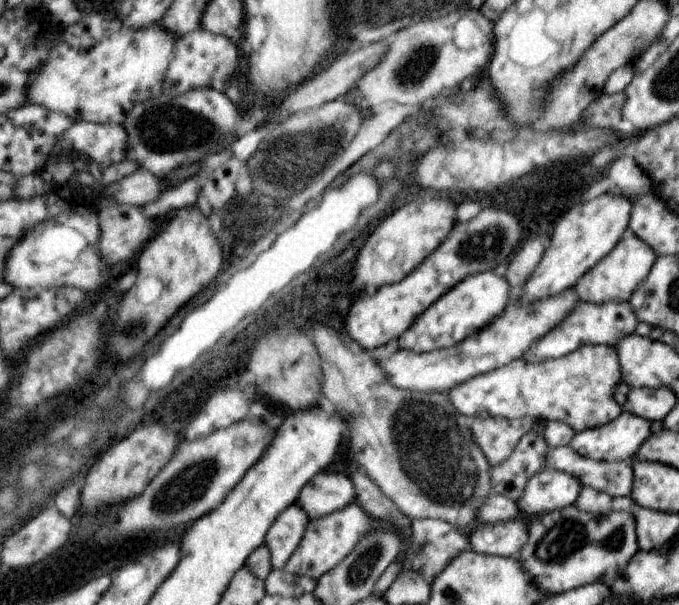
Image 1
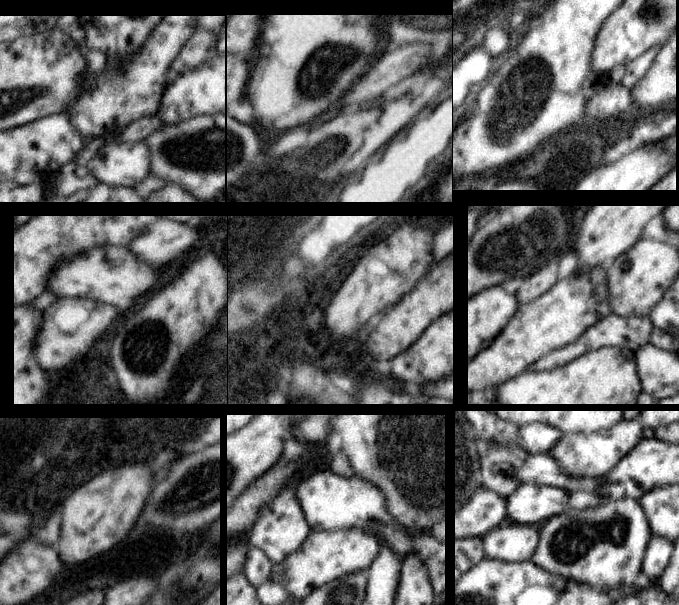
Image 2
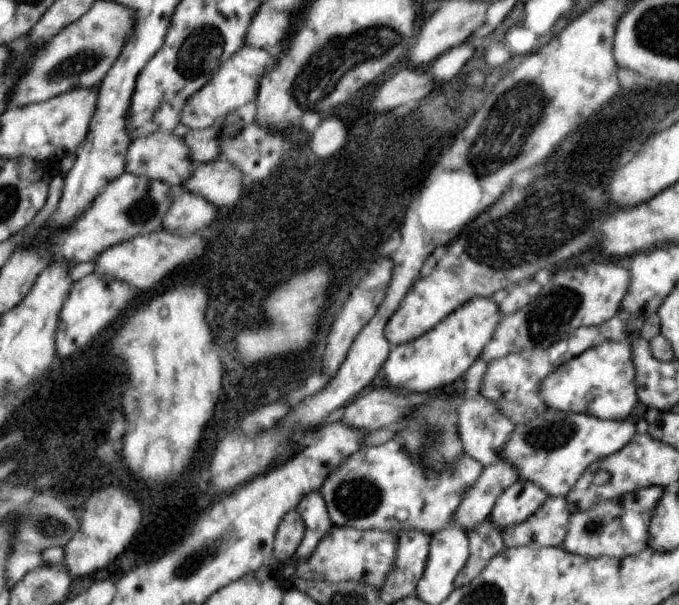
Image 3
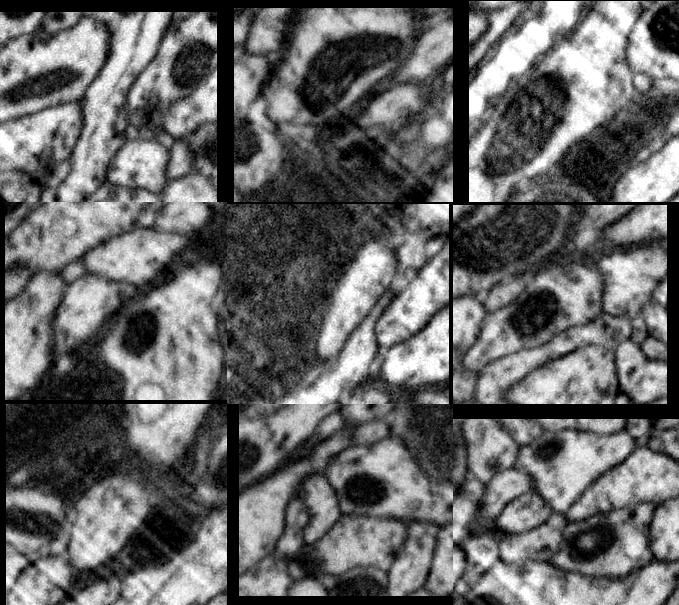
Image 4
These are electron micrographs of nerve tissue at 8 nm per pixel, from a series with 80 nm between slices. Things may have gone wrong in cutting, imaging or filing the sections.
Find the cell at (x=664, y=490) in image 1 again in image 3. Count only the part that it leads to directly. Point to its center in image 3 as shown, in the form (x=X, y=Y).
(x=671, y=525)

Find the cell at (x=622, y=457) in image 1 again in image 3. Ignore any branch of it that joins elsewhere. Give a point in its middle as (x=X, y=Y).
(x=554, y=451)

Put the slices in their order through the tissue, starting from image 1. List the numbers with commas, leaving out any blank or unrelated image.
1, 2, 4, 3

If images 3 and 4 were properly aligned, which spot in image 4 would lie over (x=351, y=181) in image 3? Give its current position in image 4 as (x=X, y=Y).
(x=359, y=189)

